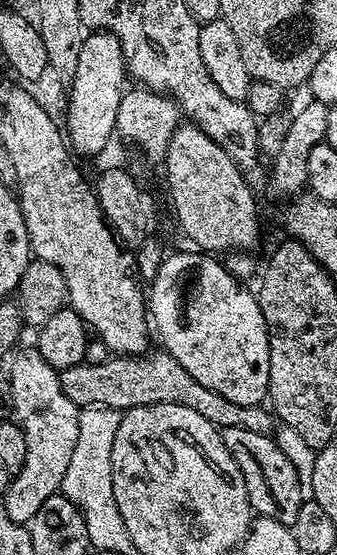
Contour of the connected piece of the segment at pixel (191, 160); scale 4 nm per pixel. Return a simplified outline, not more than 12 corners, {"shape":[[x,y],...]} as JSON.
{"shape":[[193,124],[168,144],[178,226],[202,252],[250,252],[258,206]]}

